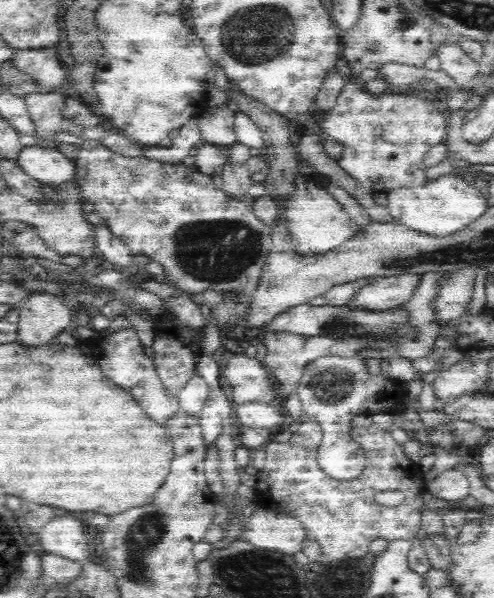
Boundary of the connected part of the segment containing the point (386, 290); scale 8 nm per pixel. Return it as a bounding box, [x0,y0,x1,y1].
[340,276,418,314]

